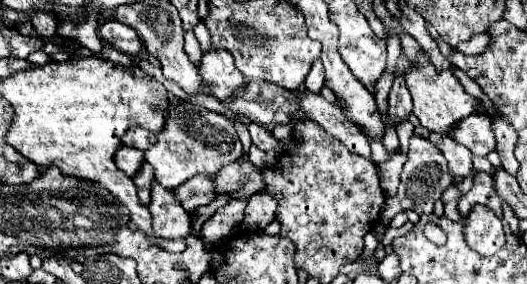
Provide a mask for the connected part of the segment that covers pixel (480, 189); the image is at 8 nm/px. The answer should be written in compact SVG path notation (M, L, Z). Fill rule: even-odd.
M476 173L472 189L466 195L462 195L462 199L460 199L462 217L466 217L466 213L470 213L470 209L476 203L490 207L498 215L498 219L504 221L504 217L502 217L502 199L498 197L498 193L494 193L494 179L488 173Z

